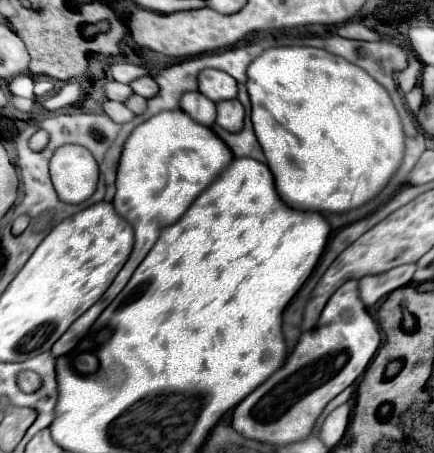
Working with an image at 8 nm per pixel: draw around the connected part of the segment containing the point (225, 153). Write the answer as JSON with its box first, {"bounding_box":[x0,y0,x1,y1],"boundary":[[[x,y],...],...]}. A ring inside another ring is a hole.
{"bounding_box":[75,111,233,323],"boundary":[[[161,111],[145,123],[137,125],[129,139],[125,141],[119,169],[117,169],[117,193],[113,205],[121,217],[125,217],[135,229],[135,247],[115,277],[113,285],[105,291],[105,297],[97,301],[87,313],[83,313],[75,323],[95,323],[103,309],[121,293],[121,289],[131,279],[133,271],[151,251],[165,225],[173,225],[189,209],[189,205],[205,191],[221,171],[225,171],[233,161],[231,149],[219,139],[209,127],[197,125],[185,111]]]}

